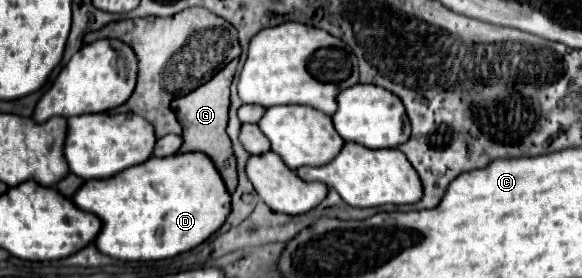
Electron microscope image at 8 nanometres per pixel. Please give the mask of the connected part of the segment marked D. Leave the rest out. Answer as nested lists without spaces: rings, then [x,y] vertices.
[[[206,153],[150,157],[146,163],[128,167],[110,179],[82,183],[82,177],[68,173],[56,189],[64,197],[78,191],[72,197],[76,207],[94,213],[104,223],[96,247],[122,261],[156,261],[190,251],[216,233],[232,209],[228,189]]]

